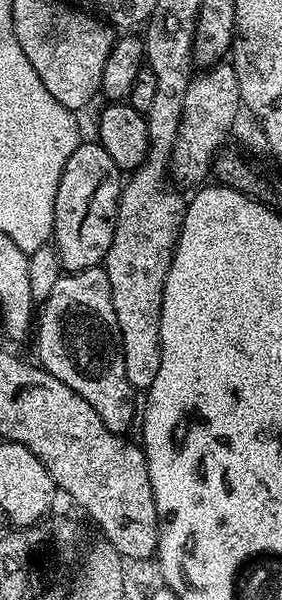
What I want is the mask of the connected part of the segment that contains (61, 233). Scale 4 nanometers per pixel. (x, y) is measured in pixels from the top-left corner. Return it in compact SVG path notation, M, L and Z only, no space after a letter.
M82 140L71 151L67 163L63 167L63 175L59 179L59 191L55 191L55 211L53 212L52 244L57 250L57 258L65 273L78 273L88 269L98 268L104 262L107 251L111 247L113 228L117 217L117 204L121 198L123 171L107 155L105 148L96 140Z

